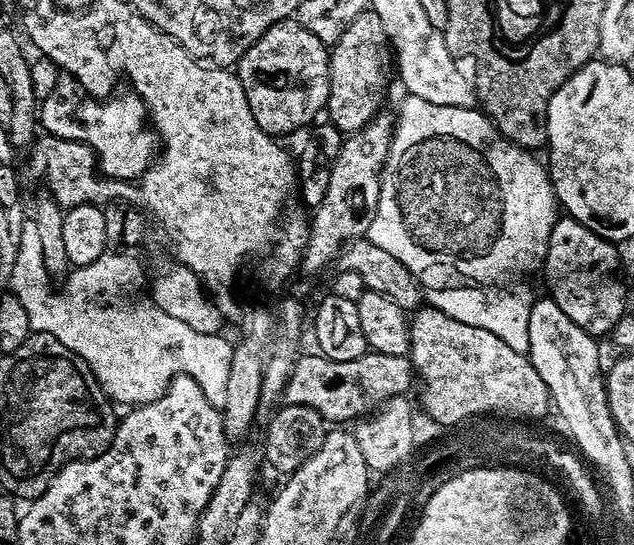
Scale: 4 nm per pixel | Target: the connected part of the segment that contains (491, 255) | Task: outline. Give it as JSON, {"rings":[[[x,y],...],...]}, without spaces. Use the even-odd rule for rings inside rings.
{"rings":[[[404,96],[400,102],[400,115],[395,115],[394,129],[392,132],[392,143],[390,152],[384,161],[384,169],[380,171],[380,199],[376,205],[376,210],[372,213],[372,222],[368,225],[366,235],[367,241],[378,244],[382,252],[390,252],[394,260],[407,263],[408,259],[408,234],[412,237],[414,245],[420,249],[420,270],[415,271],[416,280],[425,291],[428,290],[456,290],[456,302],[460,305],[458,316],[466,324],[486,328],[486,332],[494,332],[498,340],[506,340],[510,348],[519,354],[528,353],[530,344],[530,312],[534,295],[532,286],[528,283],[528,274],[532,274],[541,269],[544,257],[548,251],[548,241],[550,232],[554,228],[558,217],[558,203],[552,189],[550,174],[543,165],[539,166],[535,162],[533,155],[529,151],[516,146],[504,138],[499,130],[488,121],[487,117],[479,109],[466,107],[442,107],[438,104],[427,103],[411,96]]]}

